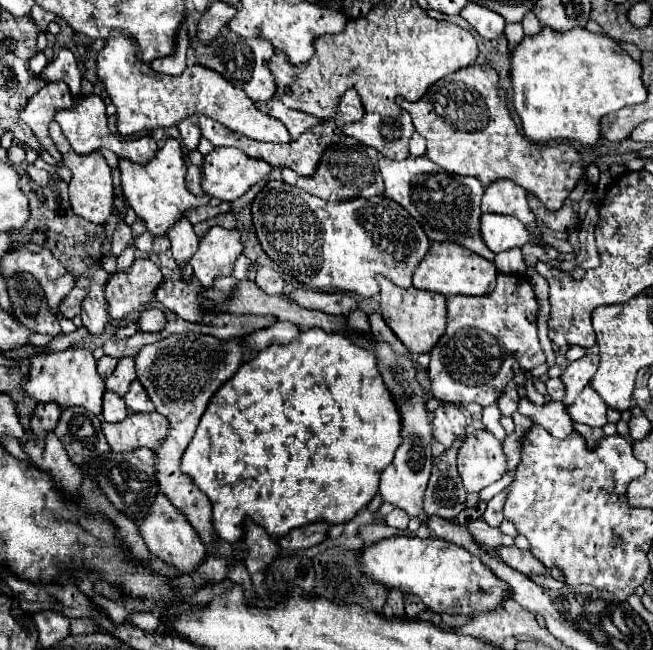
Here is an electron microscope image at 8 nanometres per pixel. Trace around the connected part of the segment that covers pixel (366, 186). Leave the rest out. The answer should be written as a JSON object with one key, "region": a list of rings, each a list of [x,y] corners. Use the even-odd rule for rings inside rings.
{"region":[[[342,136],[334,146],[326,148],[326,152],[320,158],[318,170],[310,178],[302,178],[300,174],[288,172],[286,168],[282,168],[282,178],[286,184],[298,186],[328,202],[380,196],[384,192],[382,178],[378,174],[378,150],[360,144],[356,138],[350,138],[350,136]]]}

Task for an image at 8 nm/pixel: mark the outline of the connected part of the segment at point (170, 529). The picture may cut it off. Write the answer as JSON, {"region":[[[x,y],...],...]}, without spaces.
{"region":[[[158,492],[154,496],[154,502],[150,504],[150,510],[144,514],[144,518],[140,518],[138,532],[144,538],[148,550],[156,558],[176,566],[182,572],[192,572],[206,558],[206,550],[202,546],[202,540],[198,538],[198,534],[194,534],[192,526],[186,522],[186,516],[182,514],[182,510],[178,510],[162,492]]]}

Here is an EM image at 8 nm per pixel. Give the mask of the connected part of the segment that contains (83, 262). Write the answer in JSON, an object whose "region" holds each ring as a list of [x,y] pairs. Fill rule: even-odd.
{"region":[[[30,176],[22,178],[22,184],[24,184],[24,192],[28,194],[28,200],[30,200],[30,218],[26,222],[26,226],[22,230],[10,230],[8,234],[12,236],[12,244],[10,248],[14,246],[24,246],[24,244],[38,244],[38,246],[46,246],[54,258],[58,258],[66,270],[70,270],[70,274],[74,274],[74,282],[78,288],[86,290],[86,298],[84,298],[84,314],[82,316],[82,322],[84,326],[92,332],[92,334],[102,334],[104,332],[104,326],[108,322],[108,306],[106,306],[106,300],[104,300],[104,292],[102,292],[102,286],[106,284],[108,280],[108,272],[102,268],[102,244],[104,244],[104,238],[106,238],[106,226],[104,224],[92,224],[92,222],[86,222],[84,218],[76,216],[68,204],[68,184],[62,180],[62,178],[54,178],[48,182],[46,188],[40,188]]]}

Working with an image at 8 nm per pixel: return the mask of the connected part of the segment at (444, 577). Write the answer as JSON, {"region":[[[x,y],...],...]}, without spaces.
{"region":[[[394,536],[380,540],[374,546],[362,550],[360,568],[368,578],[378,580],[386,588],[400,588],[404,594],[416,594],[436,614],[478,614],[496,610],[510,598],[506,582],[494,578],[494,572],[478,562],[474,554],[454,546],[452,542],[440,542],[440,538],[416,538]]]}

